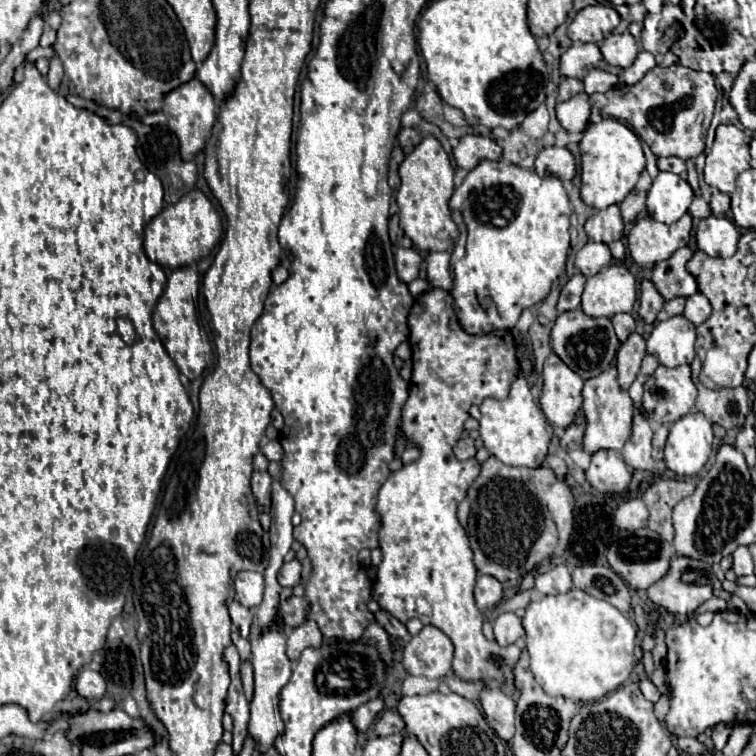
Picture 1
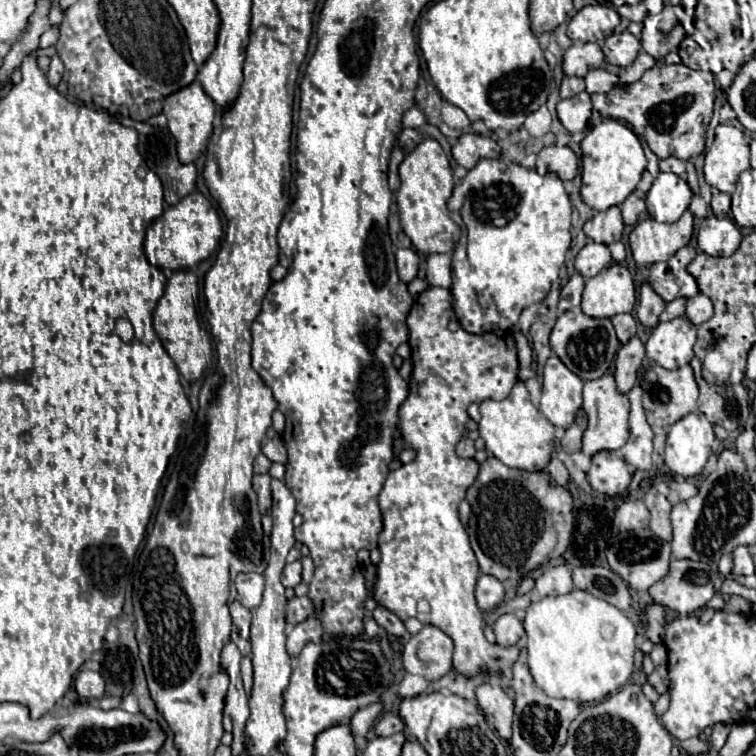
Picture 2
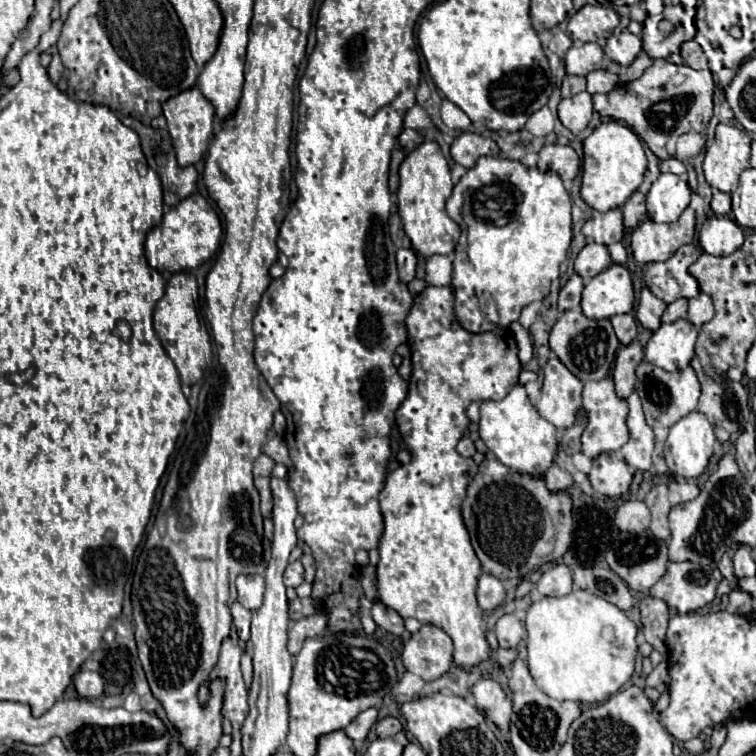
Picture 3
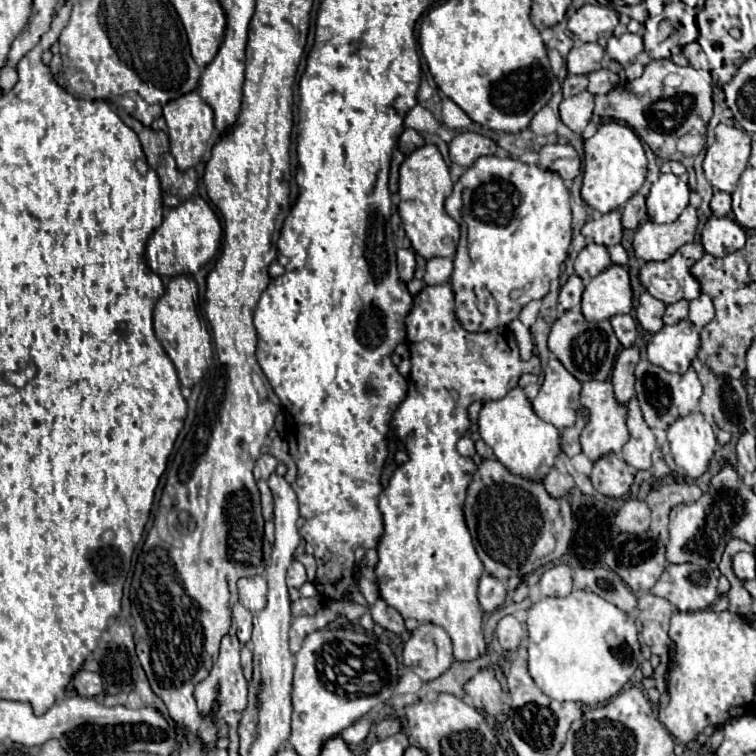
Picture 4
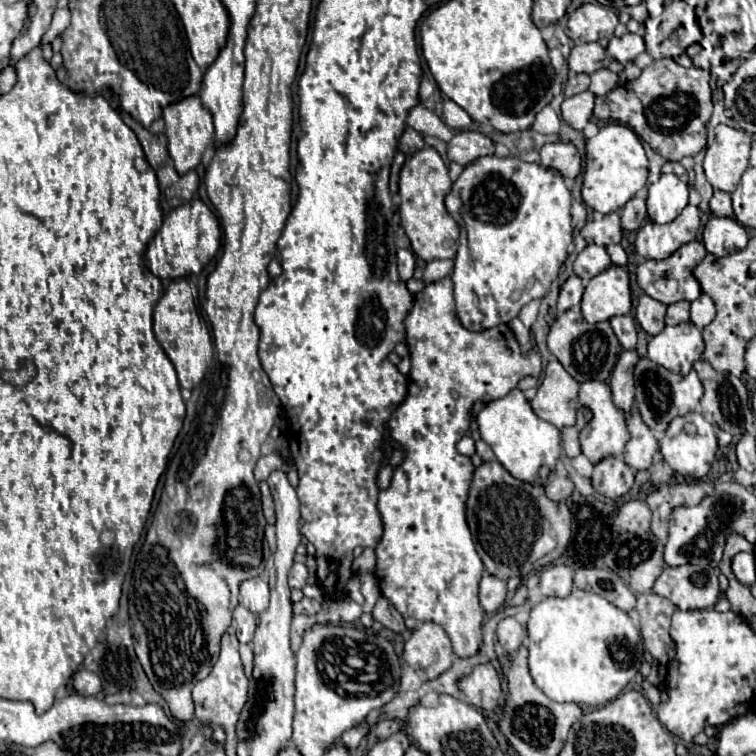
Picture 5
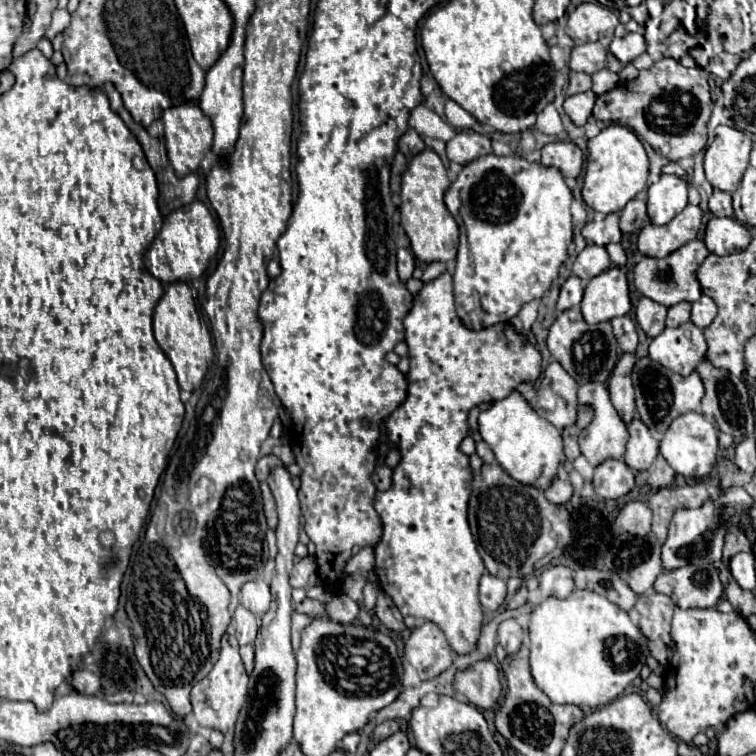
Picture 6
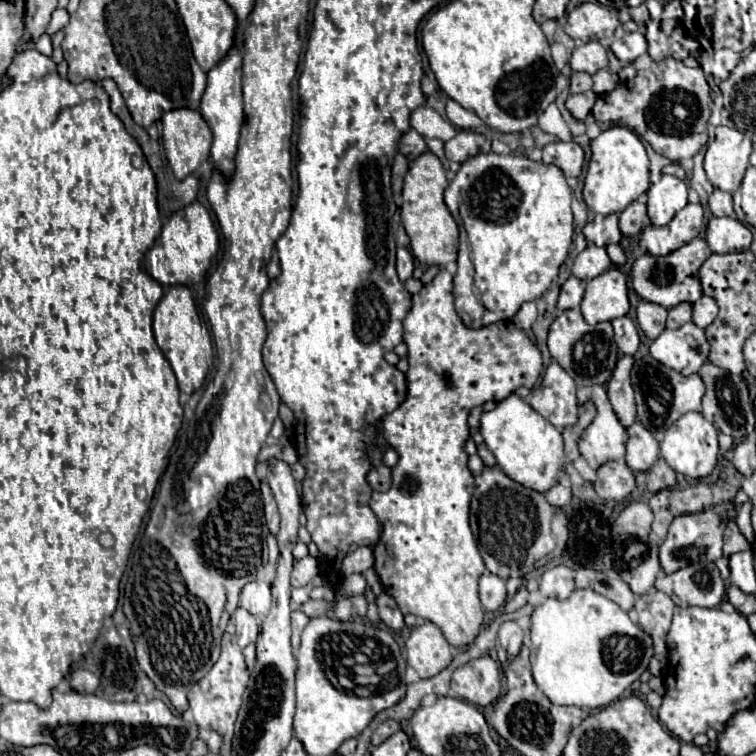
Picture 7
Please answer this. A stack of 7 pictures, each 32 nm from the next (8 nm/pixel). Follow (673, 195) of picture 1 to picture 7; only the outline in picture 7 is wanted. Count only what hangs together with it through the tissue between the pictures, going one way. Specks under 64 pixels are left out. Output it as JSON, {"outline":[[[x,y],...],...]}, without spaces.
{"outline":[[[662,176],[660,182],[652,184],[648,188],[648,216],[654,226],[668,224],[684,206],[688,204],[688,184],[676,176]]]}

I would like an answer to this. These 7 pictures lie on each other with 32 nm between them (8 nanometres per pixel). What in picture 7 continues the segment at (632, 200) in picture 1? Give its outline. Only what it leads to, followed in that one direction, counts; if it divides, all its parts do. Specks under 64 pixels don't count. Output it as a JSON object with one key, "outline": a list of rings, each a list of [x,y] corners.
{"outline":[[[634,200],[626,206],[624,212],[620,212],[620,230],[626,236],[638,236],[644,226],[648,226],[648,214],[646,204],[642,200]]]}

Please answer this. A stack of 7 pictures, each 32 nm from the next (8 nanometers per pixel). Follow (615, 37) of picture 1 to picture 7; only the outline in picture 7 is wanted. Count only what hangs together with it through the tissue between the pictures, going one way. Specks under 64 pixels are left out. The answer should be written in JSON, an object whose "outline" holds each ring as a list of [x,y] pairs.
{"outline":[[[628,32],[622,38],[614,40],[610,50],[622,64],[630,64],[646,52],[646,38],[640,32]]]}

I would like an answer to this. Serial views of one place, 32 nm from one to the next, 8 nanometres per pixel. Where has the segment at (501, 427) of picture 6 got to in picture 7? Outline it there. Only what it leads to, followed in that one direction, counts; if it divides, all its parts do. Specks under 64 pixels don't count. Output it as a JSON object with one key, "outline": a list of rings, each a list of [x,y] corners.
{"outline":[[[510,394],[498,402],[494,410],[480,416],[480,434],[496,456],[498,466],[518,484],[546,492],[560,482],[560,470],[566,464],[562,434],[556,426],[532,410],[532,406],[528,406],[518,394]]]}

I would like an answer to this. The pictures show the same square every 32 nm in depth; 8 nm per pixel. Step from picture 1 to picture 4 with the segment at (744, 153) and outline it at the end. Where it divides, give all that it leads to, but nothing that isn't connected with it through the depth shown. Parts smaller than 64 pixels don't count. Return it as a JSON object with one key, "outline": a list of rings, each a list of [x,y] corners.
{"outline":[[[718,124],[716,140],[706,150],[704,174],[714,188],[722,192],[734,192],[740,174],[748,168],[748,158],[750,158],[748,132],[734,126]]]}

